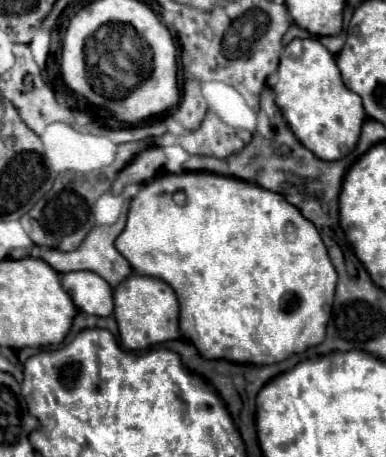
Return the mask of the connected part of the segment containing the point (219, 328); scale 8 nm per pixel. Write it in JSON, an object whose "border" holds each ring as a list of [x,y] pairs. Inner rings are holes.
{"border":[[[188,171],[182,175],[164,173],[164,175],[156,177],[154,181],[150,181],[132,199],[130,211],[128,211],[128,223],[126,223],[126,229],[122,231],[122,235],[116,239],[116,249],[130,261],[130,265],[136,273],[162,279],[176,291],[178,301],[180,301],[180,331],[186,339],[190,339],[196,345],[200,355],[206,359],[226,359],[226,361],[234,361],[234,363],[270,365],[270,363],[280,363],[280,361],[288,359],[290,355],[302,353],[308,347],[314,347],[324,341],[326,323],[332,316],[334,287],[336,287],[338,275],[336,275],[336,269],[326,253],[326,247],[324,247],[316,227],[308,219],[304,219],[302,213],[294,205],[290,205],[280,193],[272,193],[272,191],[266,191],[266,189],[254,185],[254,183],[240,181],[234,177],[216,175],[216,173],[204,173],[204,171],[194,171],[194,173]],[[176,191],[184,191],[184,195],[186,195],[184,205],[174,203],[172,195]]]}

